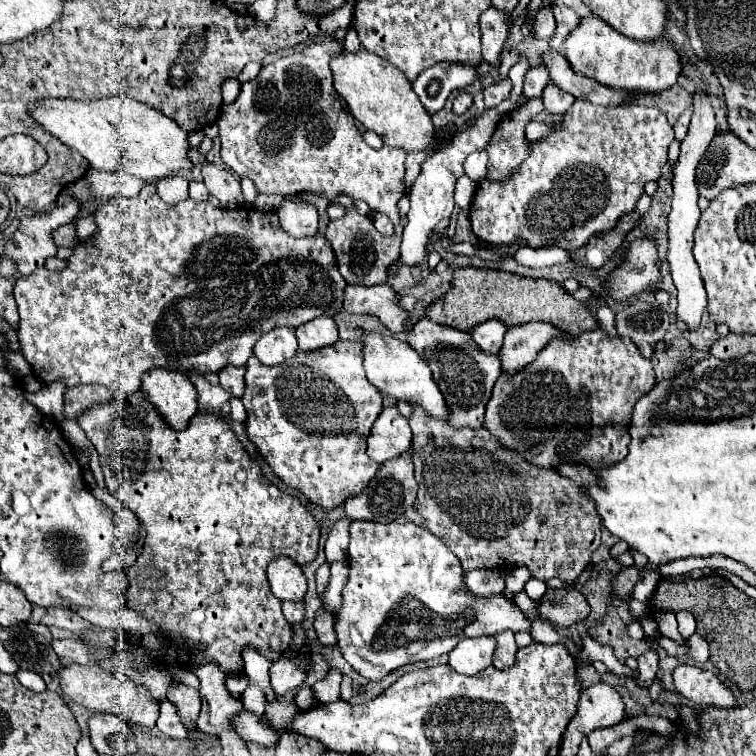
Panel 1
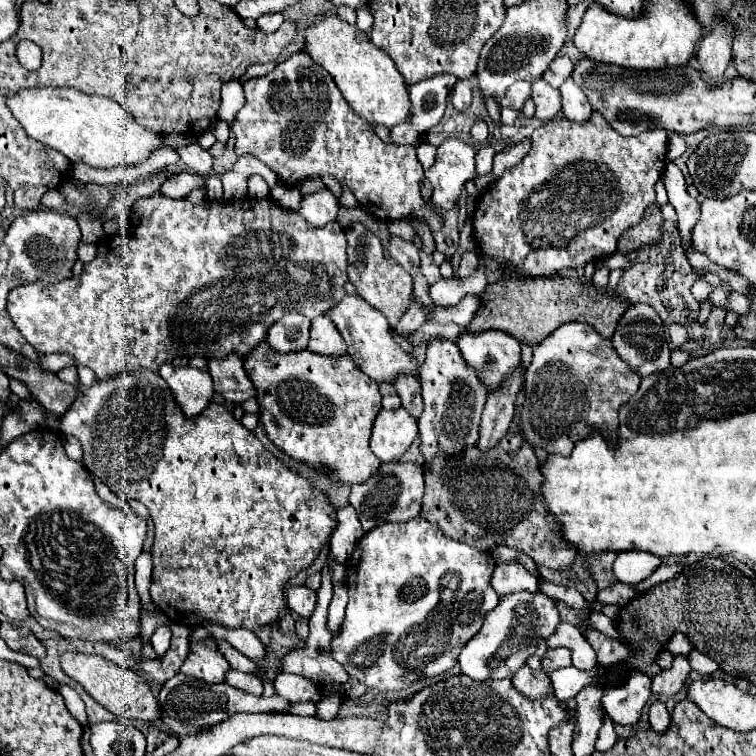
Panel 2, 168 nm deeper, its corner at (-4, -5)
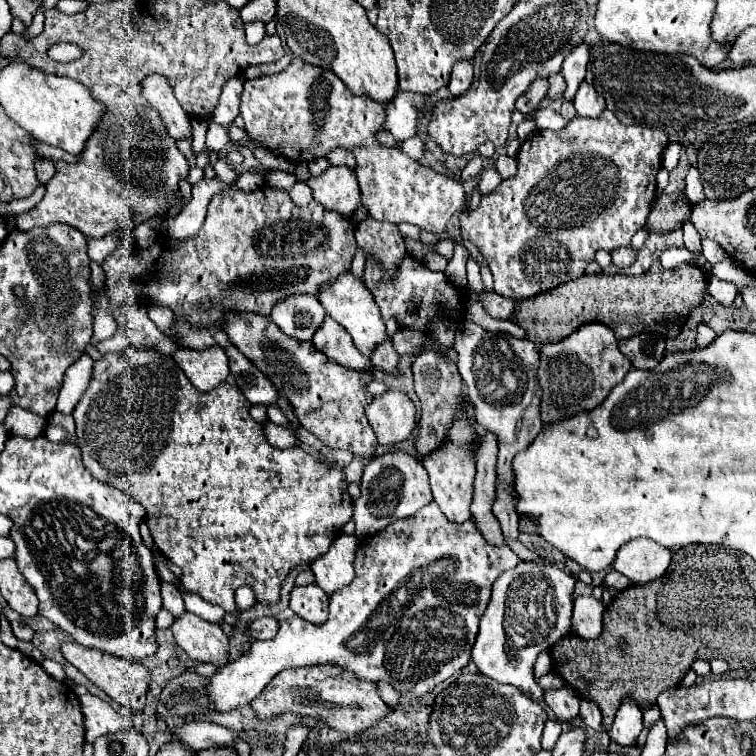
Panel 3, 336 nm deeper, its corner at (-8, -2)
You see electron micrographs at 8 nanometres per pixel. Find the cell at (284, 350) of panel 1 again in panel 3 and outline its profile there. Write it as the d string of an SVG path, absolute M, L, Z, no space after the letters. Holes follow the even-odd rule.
M294 296L274 306L270 320L290 338L298 342L312 340L318 326L324 322L326 312L316 296Z

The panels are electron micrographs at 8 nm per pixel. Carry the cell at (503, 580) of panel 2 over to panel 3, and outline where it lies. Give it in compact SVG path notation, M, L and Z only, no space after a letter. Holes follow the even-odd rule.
M464 322L456 328L454 350L458 354L458 372L464 380L466 392L474 406L474 416L480 428L490 430L498 436L498 502L494 502L494 516L498 518L506 538L518 538L518 522L514 502L510 496L512 458L526 450L542 430L538 418L538 348L530 340L518 340L510 334L492 334L478 324Z

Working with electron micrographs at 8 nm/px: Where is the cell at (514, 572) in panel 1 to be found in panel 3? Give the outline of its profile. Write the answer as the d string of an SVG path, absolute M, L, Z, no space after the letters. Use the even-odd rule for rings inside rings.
M560 688L560 690L546 690L544 692L544 702L562 720L572 720L572 716L578 714L580 698L574 692L570 692L568 688Z

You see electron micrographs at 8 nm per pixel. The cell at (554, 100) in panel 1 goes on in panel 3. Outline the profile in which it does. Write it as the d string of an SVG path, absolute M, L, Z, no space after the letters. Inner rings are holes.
M582 82L574 100L572 100L576 114L586 116L586 118L598 118L604 110L604 98L594 90L594 86Z

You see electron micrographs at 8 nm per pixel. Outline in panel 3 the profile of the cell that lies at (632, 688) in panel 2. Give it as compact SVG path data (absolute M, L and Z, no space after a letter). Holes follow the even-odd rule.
M628 696L622 700L618 714L614 718L614 724L608 730L608 734L618 744L628 746L628 744L636 742L640 732L642 732L642 710L640 710L638 702Z

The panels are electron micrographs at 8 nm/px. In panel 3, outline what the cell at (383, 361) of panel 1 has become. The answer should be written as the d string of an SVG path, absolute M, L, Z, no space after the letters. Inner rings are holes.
M346 272L342 276L336 278L336 282L328 284L326 288L322 286L320 294L318 294L318 300L320 304L324 306L326 314L330 318L334 318L340 326L344 326L348 330L348 334L352 336L356 348L362 352L362 356L366 358L372 358L372 352L376 346L380 346L382 342L390 340L390 336L386 334L386 324L382 320L382 314L380 314L380 308L378 304L374 302L374 296L372 292L364 286L364 282L360 278L356 278L354 274Z

